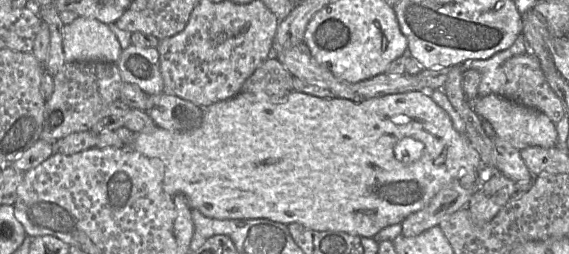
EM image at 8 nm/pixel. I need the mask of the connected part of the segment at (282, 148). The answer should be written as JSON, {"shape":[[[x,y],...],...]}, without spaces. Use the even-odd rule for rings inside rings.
{"shape":[[[292,91],[283,97],[268,96],[265,93],[251,94],[251,93],[239,93],[238,95],[217,102],[215,104],[204,107],[204,115],[202,122],[199,127],[194,130],[178,132],[157,127],[150,132],[140,132],[135,133],[135,138],[131,144],[126,144],[125,146],[131,146],[134,150],[140,152],[141,154],[150,157],[150,158],[159,158],[164,164],[164,178],[163,178],[163,188],[165,192],[173,196],[176,193],[182,193],[186,196],[189,207],[191,209],[196,209],[200,211],[204,216],[214,219],[255,219],[255,218],[267,218],[275,222],[280,222],[285,225],[290,223],[300,223],[305,227],[308,227],[317,231],[342,231],[347,232],[352,235],[358,235],[360,237],[373,238],[378,232],[383,228],[390,225],[401,223],[405,218],[410,214],[417,212],[423,209],[433,198],[434,196],[442,190],[444,187],[449,185],[455,179],[462,178],[467,172],[478,173],[480,181],[484,180],[485,174],[488,175],[488,170],[482,168],[482,161],[479,153],[473,147],[473,145],[468,140],[465,134],[459,133],[453,127],[452,120],[449,114],[437,105],[430,96],[430,92],[426,91],[409,91],[398,94],[390,94],[377,98],[371,98],[362,102],[353,102],[344,98],[320,98],[312,96],[306,93]]]}

